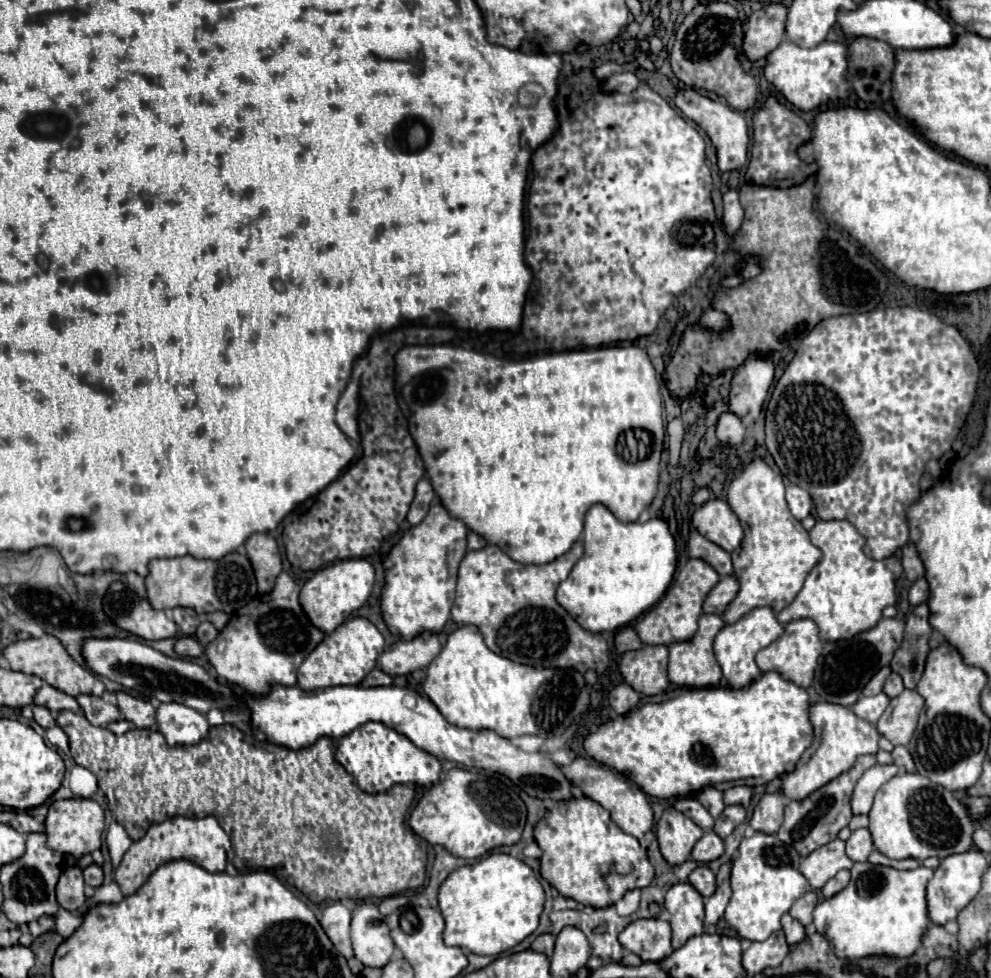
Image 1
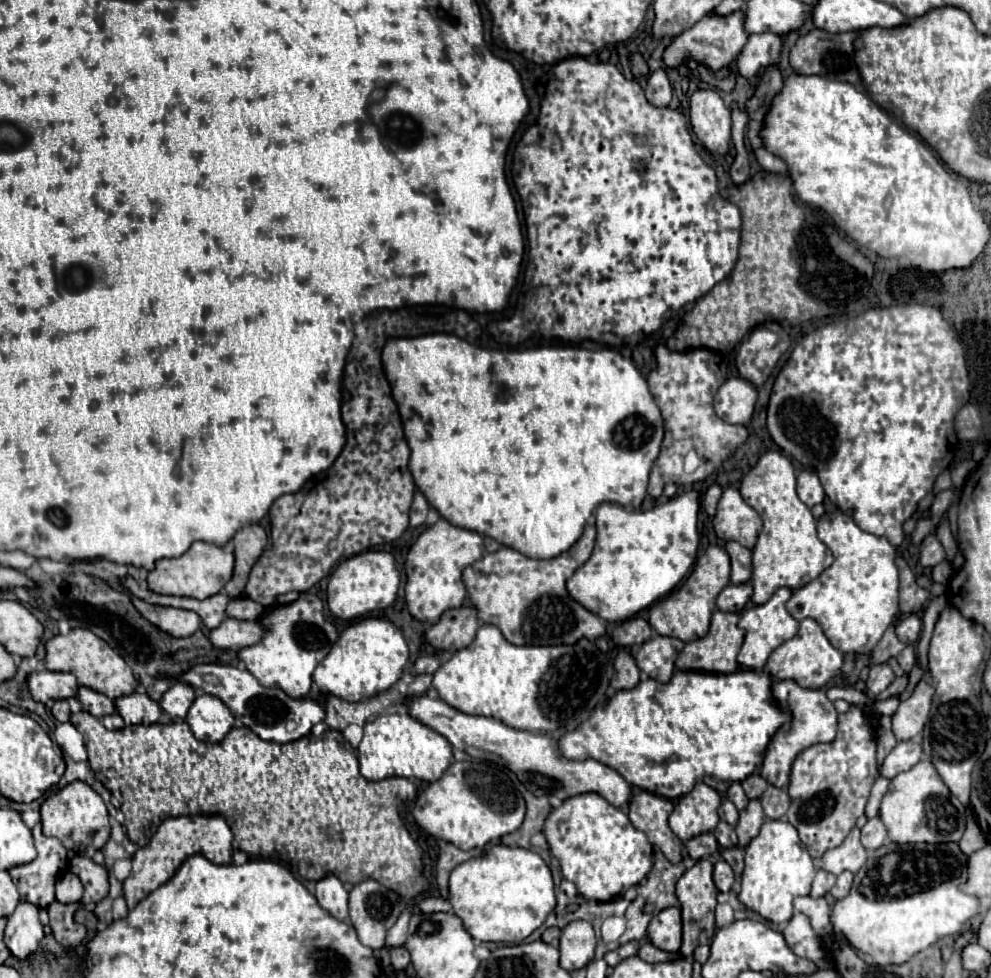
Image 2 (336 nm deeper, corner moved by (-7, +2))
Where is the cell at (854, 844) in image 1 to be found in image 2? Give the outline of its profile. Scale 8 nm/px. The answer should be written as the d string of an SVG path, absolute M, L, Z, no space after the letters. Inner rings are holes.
M873 817L865 823L865 827L861 829L861 843L865 845L865 849L873 851L877 847L881 847L887 839L887 829L883 825L883 821L879 817Z

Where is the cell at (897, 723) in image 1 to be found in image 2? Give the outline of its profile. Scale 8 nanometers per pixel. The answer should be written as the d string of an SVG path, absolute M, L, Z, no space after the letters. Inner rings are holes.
M921 679L915 685L913 695L899 705L899 709L893 715L893 733L897 741L909 741L923 731L933 693L935 689L927 681Z

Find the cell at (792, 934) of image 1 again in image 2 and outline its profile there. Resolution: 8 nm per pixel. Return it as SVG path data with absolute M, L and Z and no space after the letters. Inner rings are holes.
M809 895L805 897L795 897L793 899L793 907L801 913L805 913L811 919L811 925L815 927L817 933L821 933L827 925L829 925L829 917L831 917L831 909L825 901L825 897L813 899Z

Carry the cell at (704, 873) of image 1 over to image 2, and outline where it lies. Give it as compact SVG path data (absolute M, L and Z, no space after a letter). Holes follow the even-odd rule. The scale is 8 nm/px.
M719 859L717 863L715 863L715 871L713 871L713 881L715 881L715 885L717 885L717 889L721 891L721 893L727 893L729 889L731 889L731 885L733 885L733 881L735 881L735 875L733 875L733 869L723 861L723 859Z

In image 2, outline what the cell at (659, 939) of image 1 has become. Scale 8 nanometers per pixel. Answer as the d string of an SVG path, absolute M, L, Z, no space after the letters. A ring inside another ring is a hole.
M669 907L657 913L647 929L651 943L663 951L679 951L681 947L681 907Z

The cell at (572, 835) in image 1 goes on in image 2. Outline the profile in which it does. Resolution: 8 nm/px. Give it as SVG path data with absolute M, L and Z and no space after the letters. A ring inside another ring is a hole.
M597 793L565 799L563 805L553 809L545 819L543 833L551 853L561 865L563 877L573 881L585 899L611 901L637 885L653 867L653 849L647 837L631 825L623 809L613 807Z

